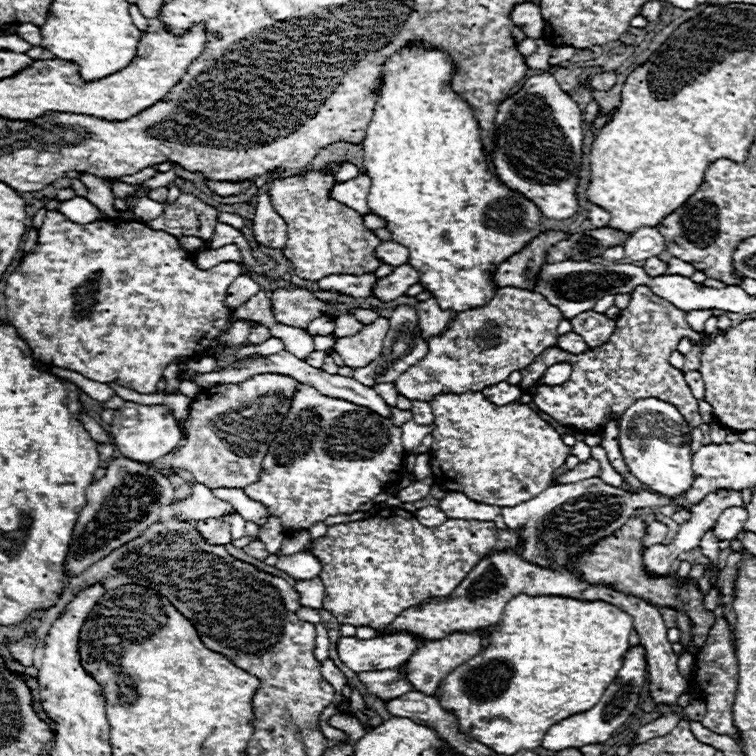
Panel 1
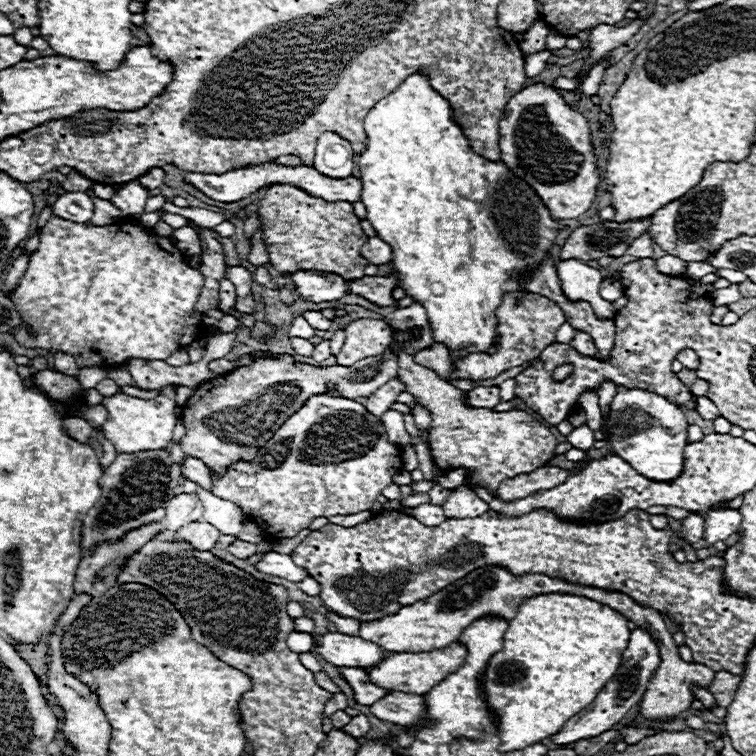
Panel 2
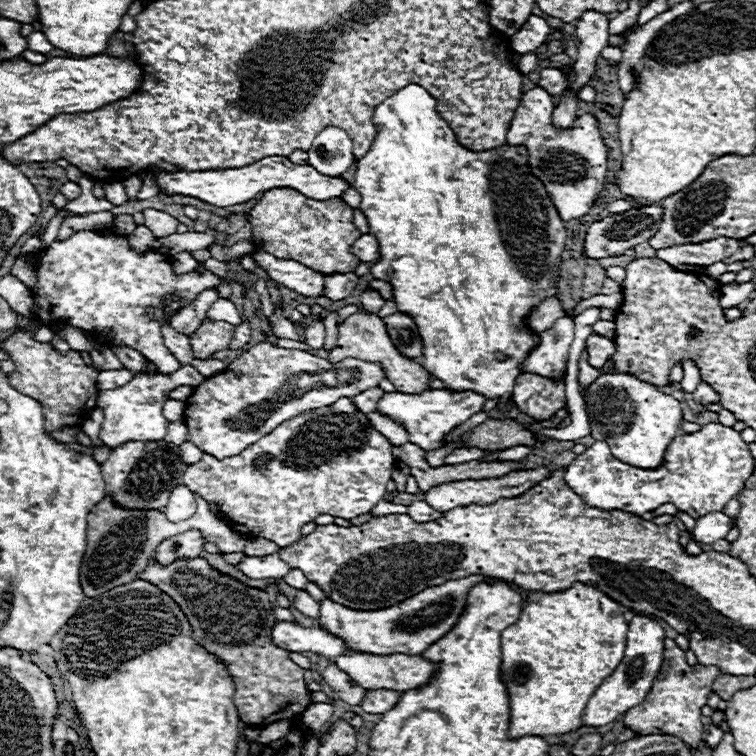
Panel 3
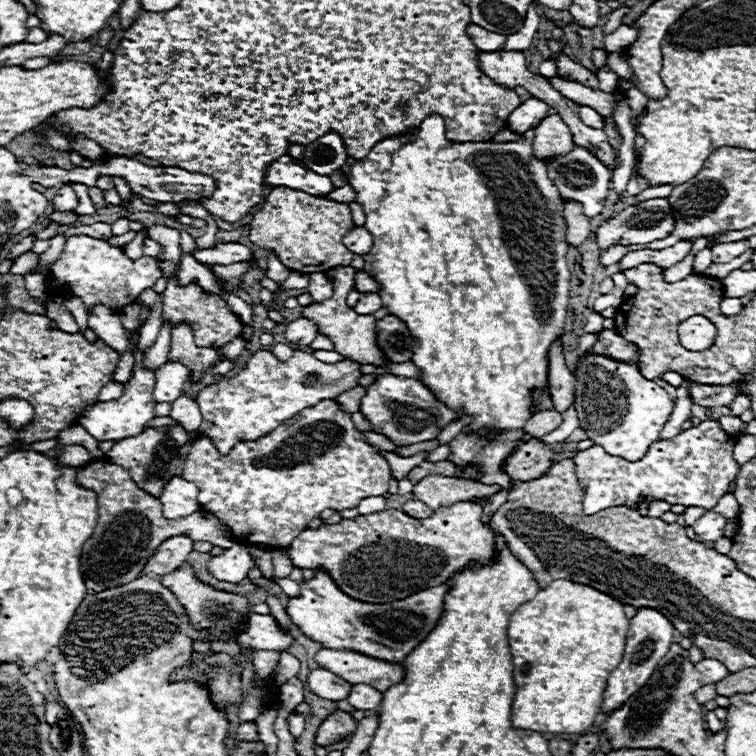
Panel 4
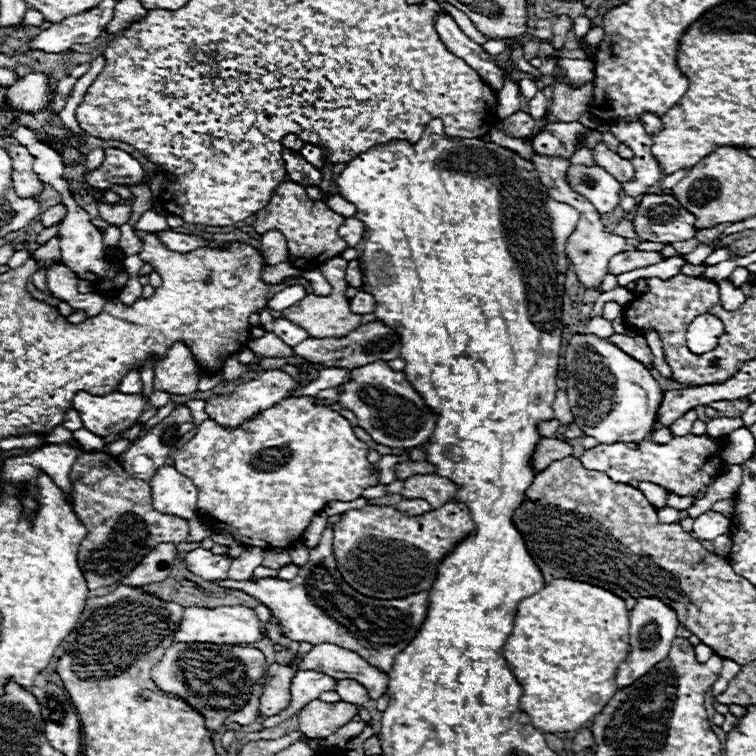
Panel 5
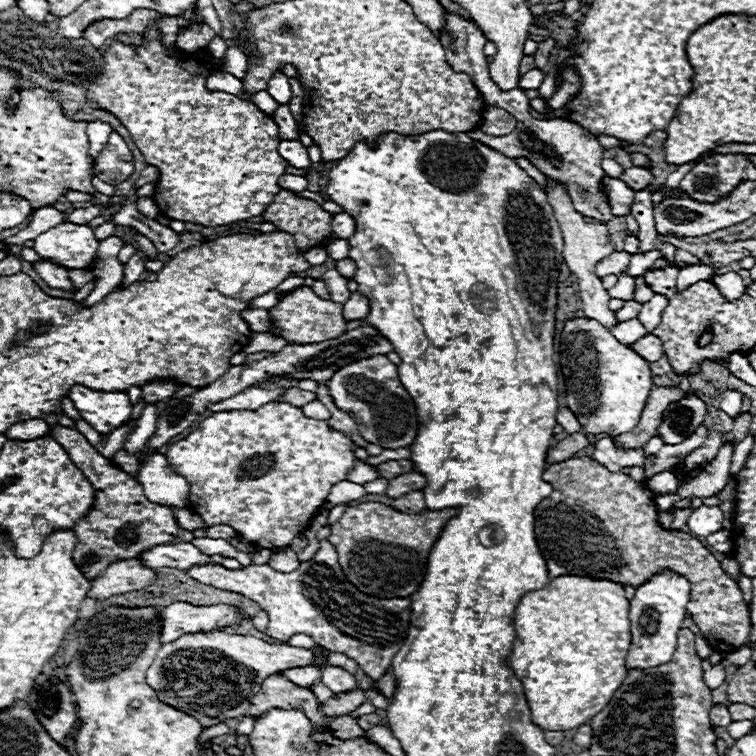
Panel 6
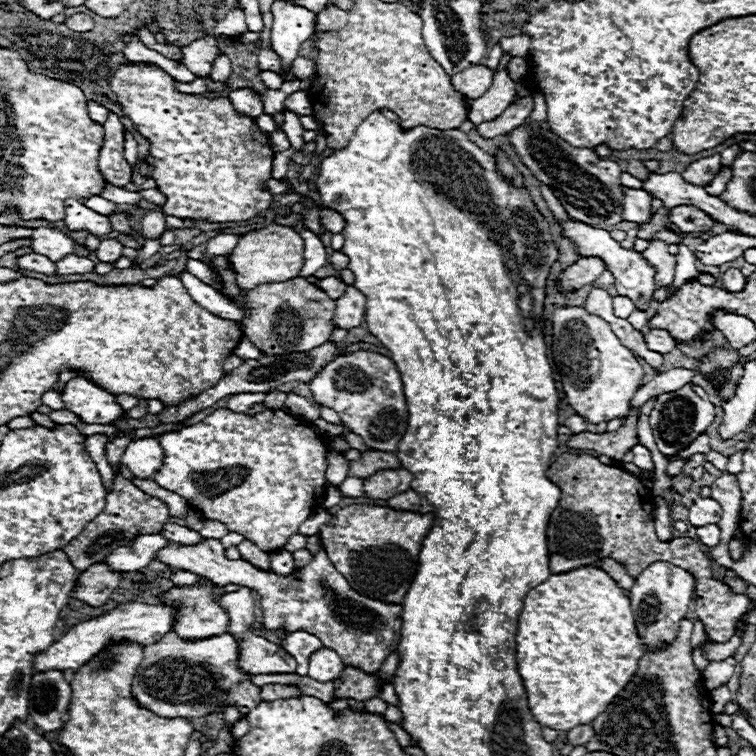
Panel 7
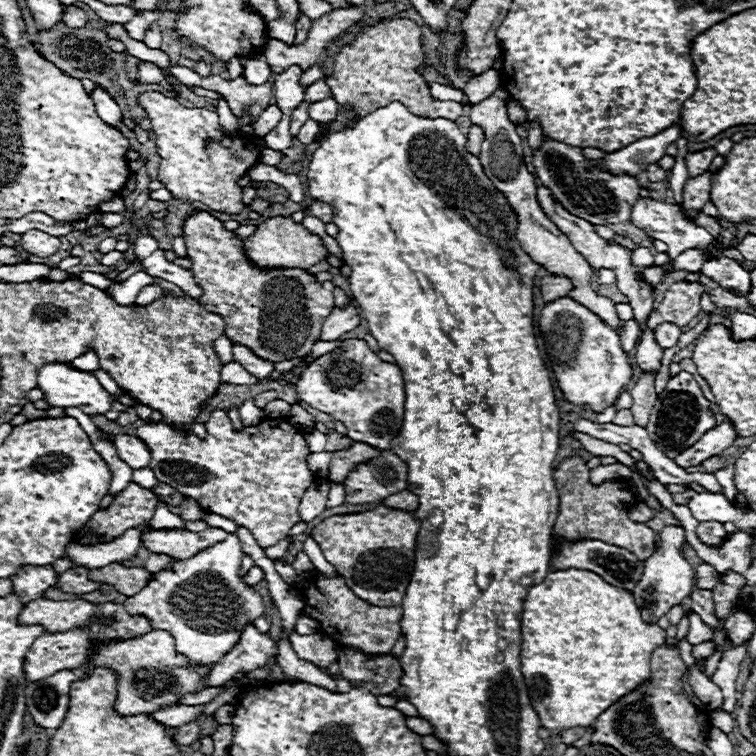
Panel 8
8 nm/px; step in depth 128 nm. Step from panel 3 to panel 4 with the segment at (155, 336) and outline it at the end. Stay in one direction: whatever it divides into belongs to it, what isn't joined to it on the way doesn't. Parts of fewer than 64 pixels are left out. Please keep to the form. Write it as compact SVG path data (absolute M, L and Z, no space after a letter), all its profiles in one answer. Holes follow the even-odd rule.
M70 236L60 258L52 264L48 272L50 294L56 296L78 296L86 308L92 312L96 304L102 304L114 312L120 312L124 306L132 304L146 288L154 288L156 280L162 278L162 270L152 256L130 260L122 248L110 246L108 242L90 238L90 236ZM168 360L156 370L156 388L154 400L156 402L172 402L182 396L188 378L188 368L180 362Z

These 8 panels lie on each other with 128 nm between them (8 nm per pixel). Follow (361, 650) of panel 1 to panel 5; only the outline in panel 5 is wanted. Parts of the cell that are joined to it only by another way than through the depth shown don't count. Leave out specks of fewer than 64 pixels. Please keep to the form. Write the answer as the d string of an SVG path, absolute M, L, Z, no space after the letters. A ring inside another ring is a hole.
M222 606L222 608L184 608L180 630L176 632L176 642L210 642L228 646L248 646L264 636L260 620L252 608L246 606Z

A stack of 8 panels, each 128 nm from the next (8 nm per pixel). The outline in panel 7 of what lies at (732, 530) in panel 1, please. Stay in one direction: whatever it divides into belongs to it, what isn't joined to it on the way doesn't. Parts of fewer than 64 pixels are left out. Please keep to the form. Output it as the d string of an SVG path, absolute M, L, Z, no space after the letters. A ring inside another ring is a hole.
M698 498L690 506L688 522L690 522L690 526L700 528L700 526L708 526L708 524L718 524L720 516L722 516L722 508L720 508L720 504L716 500Z

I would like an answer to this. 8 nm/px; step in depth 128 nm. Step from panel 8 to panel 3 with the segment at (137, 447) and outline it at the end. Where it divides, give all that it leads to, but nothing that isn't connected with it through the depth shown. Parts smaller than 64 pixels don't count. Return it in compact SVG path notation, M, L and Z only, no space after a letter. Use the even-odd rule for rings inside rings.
M176 486L170 494L168 508L164 508L164 514L172 522L188 520L196 514L196 496L186 486Z

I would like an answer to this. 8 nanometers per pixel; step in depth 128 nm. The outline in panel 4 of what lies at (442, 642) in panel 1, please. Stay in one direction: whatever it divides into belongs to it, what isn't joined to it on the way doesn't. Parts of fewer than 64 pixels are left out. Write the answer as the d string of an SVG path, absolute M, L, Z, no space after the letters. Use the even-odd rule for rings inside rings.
M322 648L314 656L314 660L322 668L334 672L336 676L342 676L350 684L368 684L372 688L378 688L380 692L386 692L396 682L402 682L406 676L406 670L400 662L392 664L352 650Z

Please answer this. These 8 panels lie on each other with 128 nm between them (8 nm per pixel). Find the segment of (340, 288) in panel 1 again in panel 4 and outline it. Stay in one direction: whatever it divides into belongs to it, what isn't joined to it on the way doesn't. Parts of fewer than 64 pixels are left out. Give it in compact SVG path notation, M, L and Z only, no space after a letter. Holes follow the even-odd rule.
M226 242L226 244L218 244L216 248L210 250L196 250L196 260L202 264L222 264L222 266L230 266L234 262L250 262L254 260L254 252L244 246L244 244L234 244L234 242Z

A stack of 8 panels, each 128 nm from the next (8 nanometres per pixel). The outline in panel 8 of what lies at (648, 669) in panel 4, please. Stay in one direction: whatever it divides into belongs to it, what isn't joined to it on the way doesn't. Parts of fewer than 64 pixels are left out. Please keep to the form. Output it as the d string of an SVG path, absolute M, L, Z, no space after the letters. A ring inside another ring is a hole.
M680 524L666 526L660 532L658 552L644 562L644 574L638 580L636 588L632 590L632 596L634 596L636 606L640 610L640 616L648 624L658 624L658 620L662 616L666 616L672 606L682 604L682 600L692 594L692 588L694 588L694 570L684 560L684 556L680 554L682 542L684 542L684 528Z

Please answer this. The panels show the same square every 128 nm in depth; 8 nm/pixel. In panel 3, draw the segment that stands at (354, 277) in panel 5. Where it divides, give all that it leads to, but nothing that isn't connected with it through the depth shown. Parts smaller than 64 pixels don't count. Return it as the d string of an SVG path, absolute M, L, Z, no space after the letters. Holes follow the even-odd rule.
M372 280L370 282L370 288L378 290L386 300L392 300L394 298L394 290L392 290L392 284L388 284L386 280Z

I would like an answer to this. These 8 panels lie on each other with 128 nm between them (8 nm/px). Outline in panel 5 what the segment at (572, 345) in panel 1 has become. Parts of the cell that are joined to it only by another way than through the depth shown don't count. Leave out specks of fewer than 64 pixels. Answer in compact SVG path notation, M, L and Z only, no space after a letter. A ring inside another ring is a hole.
M612 334L608 338L614 346L618 346L622 352L626 352L628 356L632 356L634 360L640 360L642 364L652 364L652 352L646 344L646 340L642 336L624 336L624 334Z

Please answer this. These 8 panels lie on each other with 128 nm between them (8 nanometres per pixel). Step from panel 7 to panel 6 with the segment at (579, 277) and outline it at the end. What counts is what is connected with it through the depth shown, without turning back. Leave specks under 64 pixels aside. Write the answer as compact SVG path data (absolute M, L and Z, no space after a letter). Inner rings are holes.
M614 252L612 256L608 256L608 258L604 258L598 266L596 266L596 270L598 270L598 276L602 278L602 276L608 276L608 274L622 274L622 272L626 272L626 268L628 268L628 264L630 264L630 256L632 254L628 254L628 252Z

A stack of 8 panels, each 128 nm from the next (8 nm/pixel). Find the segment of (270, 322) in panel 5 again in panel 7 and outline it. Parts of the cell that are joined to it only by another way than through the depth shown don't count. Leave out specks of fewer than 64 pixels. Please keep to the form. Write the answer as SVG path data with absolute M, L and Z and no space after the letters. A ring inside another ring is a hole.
M190 272L182 274L182 282L188 288L190 296L208 312L212 312L214 316L220 316L224 320L242 320L248 312L240 306L236 306L234 302L230 302L228 298L224 298L222 294L218 294L212 286L200 282L196 276L192 276Z

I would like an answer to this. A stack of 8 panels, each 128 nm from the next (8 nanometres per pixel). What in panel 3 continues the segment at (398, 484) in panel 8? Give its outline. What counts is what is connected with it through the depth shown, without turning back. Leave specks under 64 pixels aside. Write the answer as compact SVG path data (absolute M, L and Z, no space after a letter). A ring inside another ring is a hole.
M538 466L532 470L516 470L516 472L508 472L506 476L500 478L488 478L488 480L458 480L458 482L446 482L440 486L430 488L424 496L424 500L428 500L428 504L432 504L432 508L436 508L438 512L448 512L452 508L458 506L470 506L470 504L494 504L500 498L516 498L520 494L524 494L528 488L540 484L542 480L550 478L552 470L548 466Z

